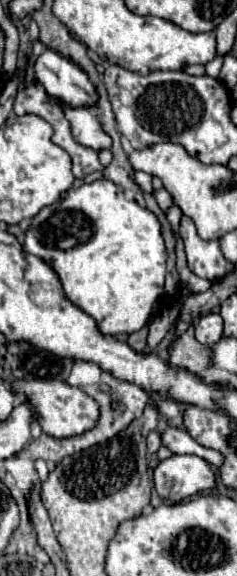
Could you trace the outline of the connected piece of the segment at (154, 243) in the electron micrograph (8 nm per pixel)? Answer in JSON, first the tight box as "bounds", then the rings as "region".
{"bounds":[22,179,166,337],"region":[[[98,179],[90,185],[84,183],[78,189],[72,187],[54,205],[40,209],[26,229],[22,247],[58,273],[66,297],[96,321],[102,335],[116,337],[140,331],[162,295],[166,249],[160,235],[160,223],[154,213],[140,207],[136,201],[124,199],[122,189],[108,179]]]}

